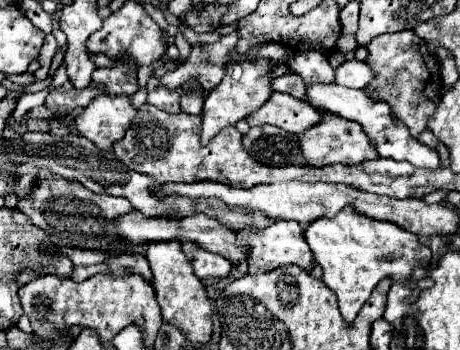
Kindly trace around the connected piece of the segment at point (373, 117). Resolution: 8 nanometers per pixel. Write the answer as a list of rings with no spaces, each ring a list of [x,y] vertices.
[[[332,82],[332,84],[312,84],[310,88],[306,88],[306,100],[320,110],[326,110],[326,112],[342,116],[346,120],[358,122],[364,128],[366,136],[370,138],[372,146],[376,148],[376,152],[382,158],[406,160],[406,162],[410,162],[418,168],[430,168],[430,170],[436,170],[440,166],[440,158],[438,158],[436,150],[430,150],[428,146],[410,138],[408,128],[404,128],[404,124],[392,124],[392,112],[388,112],[388,104],[370,100],[362,90],[344,88],[344,86],[338,86],[336,82]]]

